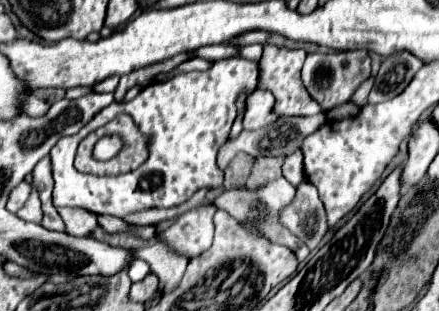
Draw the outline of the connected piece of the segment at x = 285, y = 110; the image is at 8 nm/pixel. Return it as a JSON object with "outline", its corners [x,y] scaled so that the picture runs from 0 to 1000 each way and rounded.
{"outline":[[[617,141],[599,148],[599,174],[590,199],[590,219],[597,225],[590,228],[588,280],[622,296],[624,357],[640,373],[713,373],[736,360],[727,334],[706,312],[686,257],[686,222],[697,180],[699,167],[692,158],[638,154]]]}

